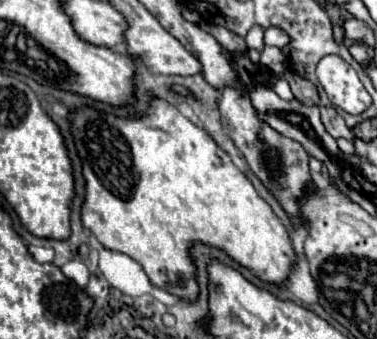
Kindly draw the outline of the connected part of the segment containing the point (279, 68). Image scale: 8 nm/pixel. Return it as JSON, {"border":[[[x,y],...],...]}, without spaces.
{"border":[[[265,46],[263,48],[263,54],[261,54],[261,66],[263,68],[271,70],[273,74],[283,74],[285,64],[287,64],[287,58],[283,56],[281,48],[275,48],[275,46]]]}

